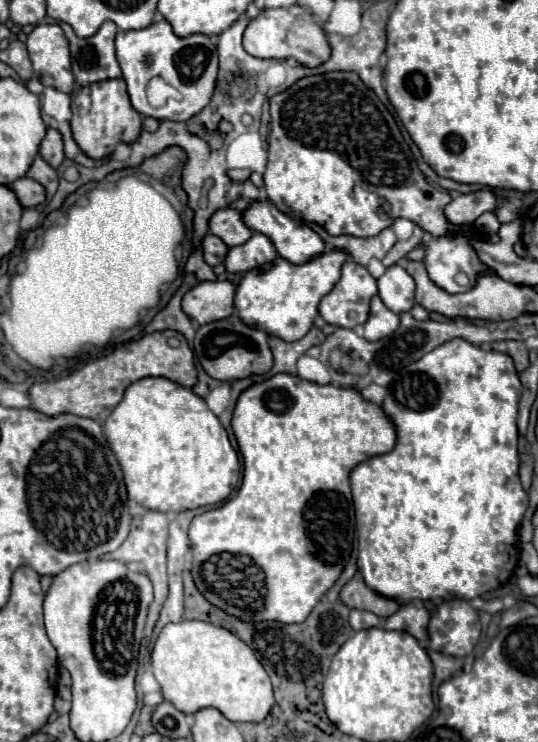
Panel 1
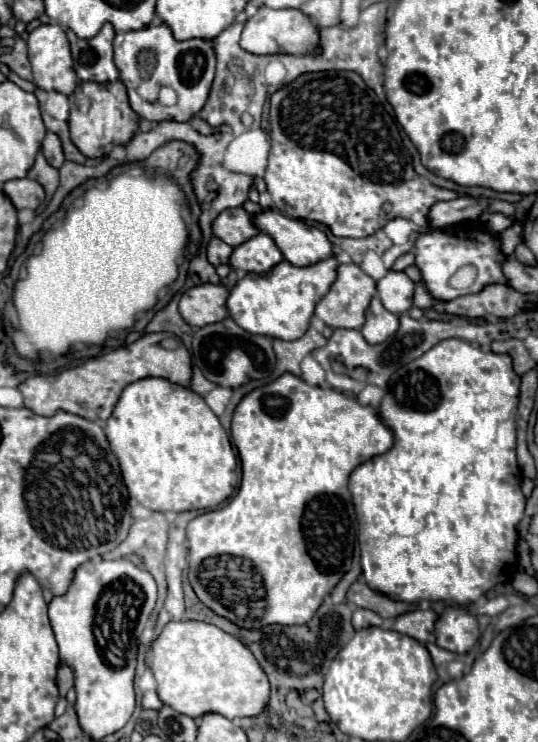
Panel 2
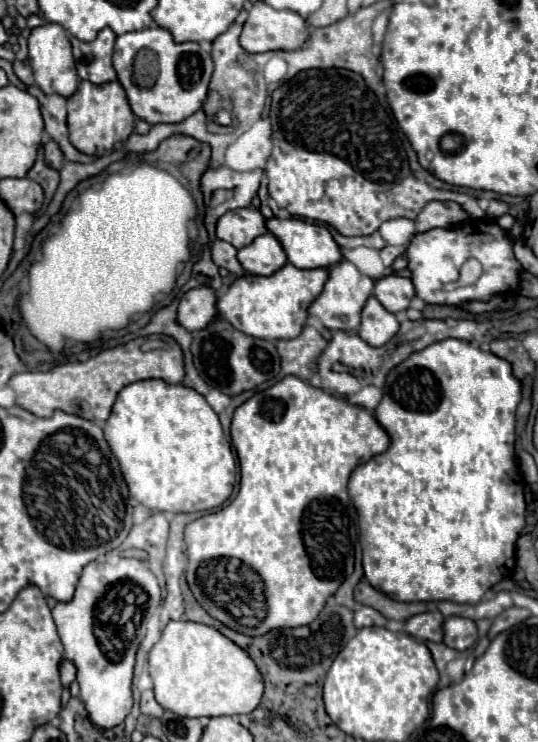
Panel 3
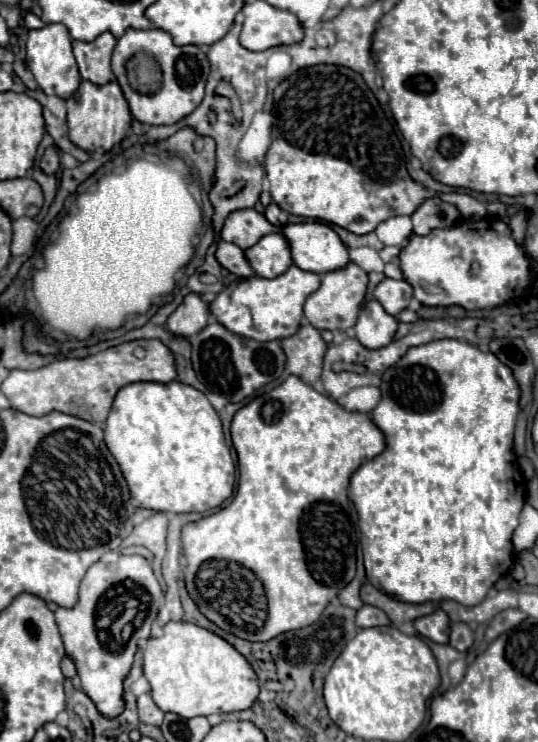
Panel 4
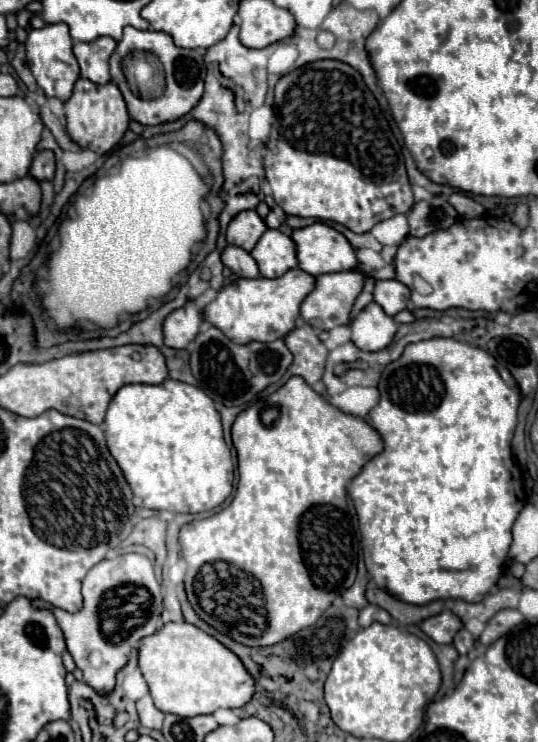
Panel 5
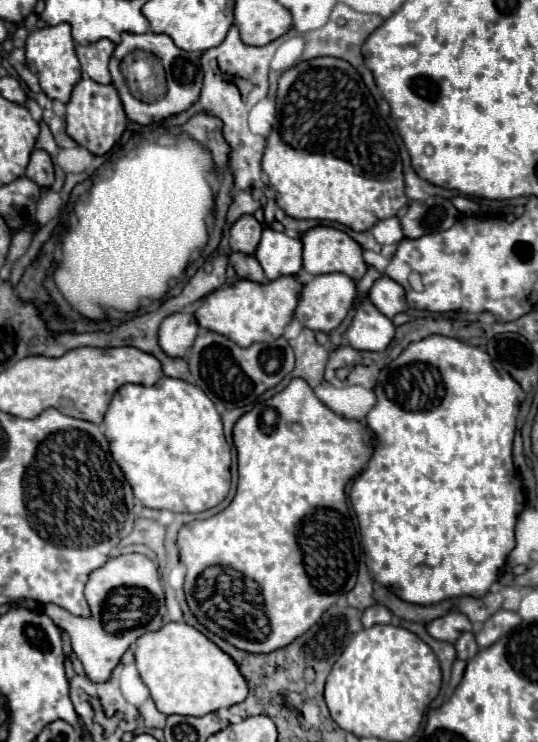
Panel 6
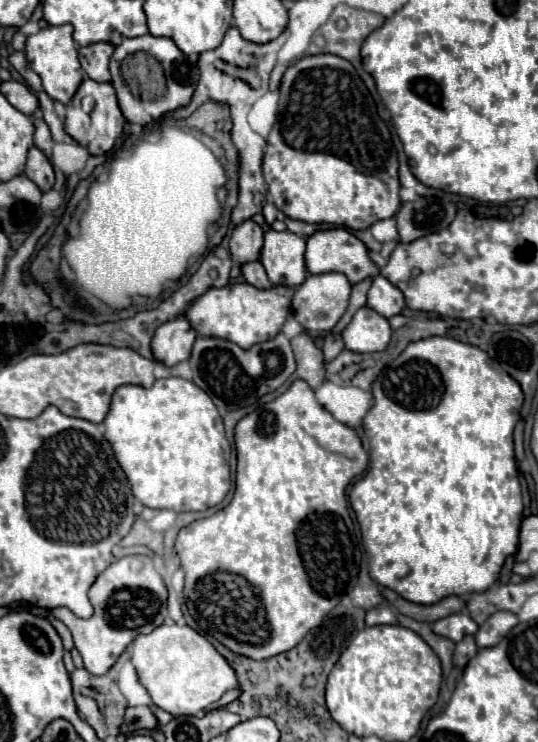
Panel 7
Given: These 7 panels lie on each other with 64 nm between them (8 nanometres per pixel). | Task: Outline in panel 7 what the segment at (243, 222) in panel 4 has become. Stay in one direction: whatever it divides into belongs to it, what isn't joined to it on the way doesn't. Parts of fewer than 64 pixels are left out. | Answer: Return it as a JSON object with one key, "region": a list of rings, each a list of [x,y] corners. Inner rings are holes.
{"region":[[[252,220],[242,222],[230,238],[230,252],[238,264],[258,260],[262,246],[264,246],[264,230]]]}

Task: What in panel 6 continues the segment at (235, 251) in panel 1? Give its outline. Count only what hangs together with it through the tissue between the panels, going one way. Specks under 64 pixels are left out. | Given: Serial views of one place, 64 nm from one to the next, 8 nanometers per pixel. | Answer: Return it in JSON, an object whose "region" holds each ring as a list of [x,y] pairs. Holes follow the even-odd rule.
{"region":[[[266,228],[262,232],[256,258],[268,280],[276,280],[280,276],[298,276],[302,270],[302,240]]]}

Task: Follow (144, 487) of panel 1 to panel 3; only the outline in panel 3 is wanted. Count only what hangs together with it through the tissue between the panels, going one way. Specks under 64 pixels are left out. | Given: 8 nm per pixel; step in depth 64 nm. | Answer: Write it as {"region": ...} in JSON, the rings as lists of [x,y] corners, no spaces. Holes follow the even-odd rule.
{"region":[[[140,380],[140,382],[124,386],[120,390],[116,402],[114,402],[110,418],[104,424],[104,438],[106,438],[112,454],[120,462],[120,470],[124,474],[124,480],[126,480],[128,488],[130,488],[130,496],[134,500],[138,500],[142,506],[150,508],[150,510],[156,510],[156,512],[174,512],[174,514],[176,512],[204,512],[204,510],[212,510],[212,508],[224,504],[230,498],[230,494],[232,494],[232,484],[234,484],[234,474],[236,474],[236,460],[232,456],[232,448],[230,448],[228,440],[224,438],[218,414],[210,408],[210,404],[206,402],[206,398],[202,394],[198,394],[196,390],[192,390],[188,386],[166,384],[162,380]]]}

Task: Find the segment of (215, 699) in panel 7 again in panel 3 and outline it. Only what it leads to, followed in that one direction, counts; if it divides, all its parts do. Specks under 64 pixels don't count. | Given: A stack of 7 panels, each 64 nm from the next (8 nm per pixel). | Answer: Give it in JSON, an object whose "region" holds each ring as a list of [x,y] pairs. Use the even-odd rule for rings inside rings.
{"region":[[[168,622],[162,632],[162,638],[152,646],[148,654],[148,672],[154,682],[154,696],[164,710],[170,710],[178,716],[198,718],[198,716],[236,716],[252,712],[264,694],[262,674],[258,672],[252,658],[216,628],[198,624],[198,622]]]}

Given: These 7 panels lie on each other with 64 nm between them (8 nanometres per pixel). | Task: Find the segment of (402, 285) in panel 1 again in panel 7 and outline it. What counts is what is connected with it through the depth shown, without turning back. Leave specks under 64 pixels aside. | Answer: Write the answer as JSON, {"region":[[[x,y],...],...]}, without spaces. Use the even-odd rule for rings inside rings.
{"region":[[[376,276],[368,290],[366,306],[384,318],[392,318],[392,316],[400,314],[406,304],[404,304],[404,294],[396,286],[388,284],[388,280],[384,280],[384,276]]]}

